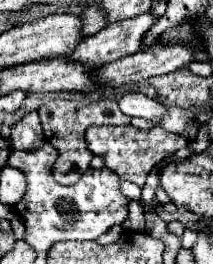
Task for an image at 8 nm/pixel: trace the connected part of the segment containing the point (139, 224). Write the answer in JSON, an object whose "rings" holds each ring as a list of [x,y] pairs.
{"rings":[[[137,200],[129,202],[129,216],[121,224],[123,230],[145,230],[145,218],[143,218],[143,208]]]}

